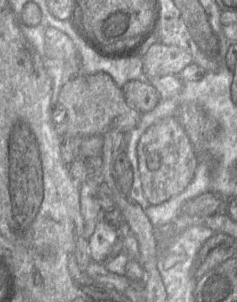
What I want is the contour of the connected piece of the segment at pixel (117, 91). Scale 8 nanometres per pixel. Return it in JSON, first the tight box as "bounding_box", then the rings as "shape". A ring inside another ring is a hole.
{"bounding_box":[58,72,142,136],"shape":[[[104,72],[70,79],[62,85],[58,102],[67,110],[67,134],[71,136],[103,135],[109,129],[127,133],[136,127],[142,114],[127,104],[121,88]]]}

